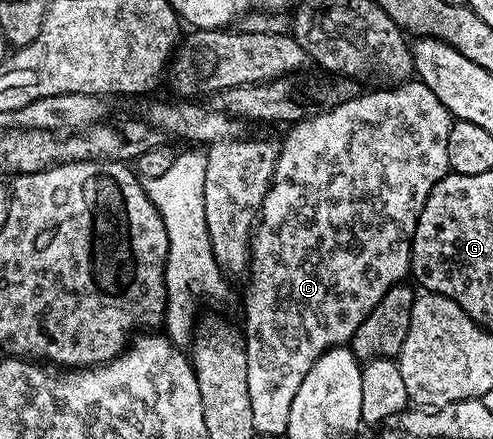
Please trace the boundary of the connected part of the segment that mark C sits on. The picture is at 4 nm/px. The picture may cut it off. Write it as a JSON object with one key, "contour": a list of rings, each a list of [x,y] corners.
{"contour":[[[412,78],[406,82],[396,83],[391,88],[379,88],[376,92],[364,91],[349,102],[341,102],[335,108],[316,111],[314,114],[290,125],[286,129],[287,137],[277,148],[275,173],[271,179],[271,189],[265,194],[263,207],[259,209],[259,218],[251,237],[251,263],[249,277],[251,285],[247,288],[247,301],[243,312],[247,315],[245,339],[247,342],[247,365],[249,366],[249,402],[256,406],[263,404],[280,404],[284,409],[293,406],[297,386],[305,382],[305,374],[321,358],[323,352],[331,348],[346,345],[352,334],[365,322],[365,318],[385,298],[387,291],[394,284],[404,283],[411,270],[411,239],[419,221],[421,210],[437,182],[448,175],[447,147],[449,130],[453,123],[451,111],[444,106],[441,98],[429,90],[423,81]]]}

